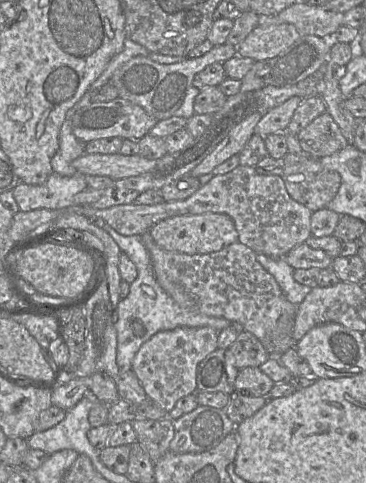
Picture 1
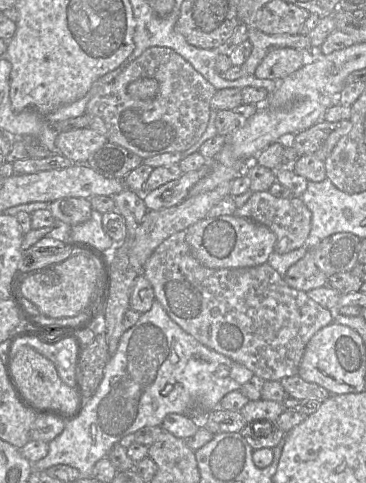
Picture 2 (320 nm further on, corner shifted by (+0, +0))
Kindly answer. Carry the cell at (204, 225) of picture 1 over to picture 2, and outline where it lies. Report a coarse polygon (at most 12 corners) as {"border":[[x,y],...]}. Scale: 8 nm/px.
{"border":[[236,215],[185,230],[193,256],[212,269],[267,263],[275,234]]}

